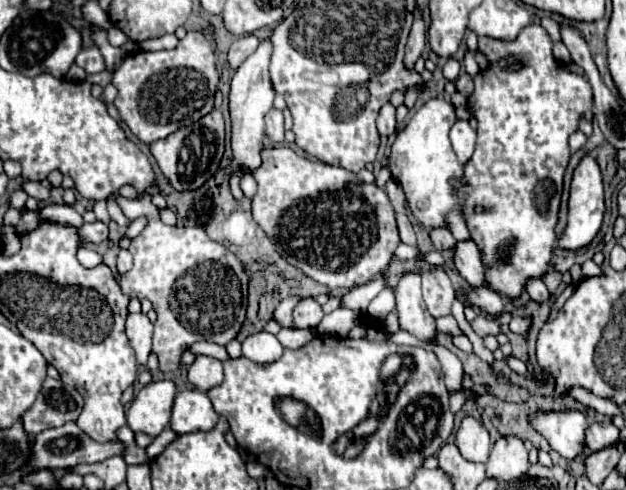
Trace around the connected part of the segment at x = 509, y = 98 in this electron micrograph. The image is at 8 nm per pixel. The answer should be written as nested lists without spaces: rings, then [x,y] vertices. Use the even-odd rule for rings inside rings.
[[[539,21],[529,23],[515,41],[497,41],[491,37],[479,39],[479,51],[483,55],[517,57],[521,67],[515,71],[505,71],[499,65],[491,65],[479,71],[475,81],[475,91],[467,101],[469,111],[477,119],[477,147],[473,157],[463,167],[463,177],[451,179],[455,193],[461,199],[461,213],[471,233],[471,239],[481,251],[481,261],[485,267],[487,287],[507,295],[511,301],[519,299],[529,279],[541,279],[551,269],[551,257],[555,247],[555,227],[559,219],[559,203],[563,191],[563,173],[569,163],[569,135],[577,129],[579,117],[591,119],[591,85],[587,77],[571,73],[567,65],[559,65],[551,53],[553,41]],[[475,205],[489,205],[487,213],[477,215]]]

